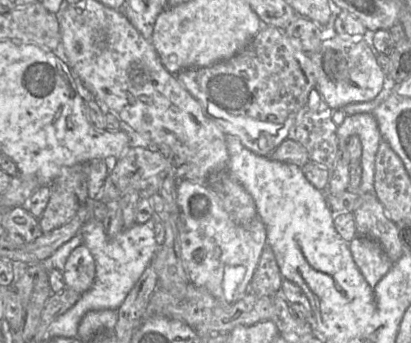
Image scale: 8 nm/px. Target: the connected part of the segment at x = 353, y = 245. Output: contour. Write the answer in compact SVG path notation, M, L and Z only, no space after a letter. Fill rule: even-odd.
M356 236L348 245L355 264L371 286L375 286L394 264L381 245L371 238Z

